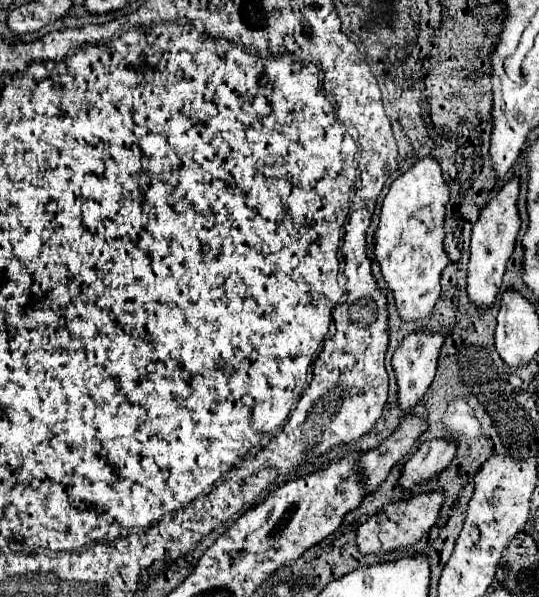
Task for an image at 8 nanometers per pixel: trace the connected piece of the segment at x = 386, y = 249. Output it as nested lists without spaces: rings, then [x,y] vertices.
[[[432,157],[418,159],[390,185],[390,191],[384,197],[376,229],[376,257],[384,279],[396,297],[396,307],[404,323],[428,319],[440,297],[440,275],[448,265],[448,255],[442,245],[448,199],[448,185],[442,177],[440,161]]]

